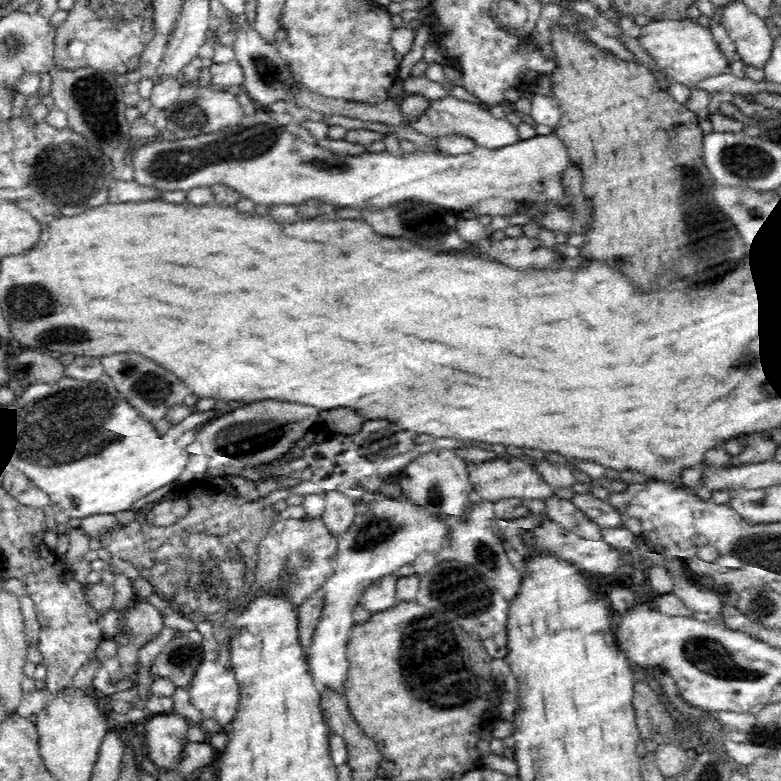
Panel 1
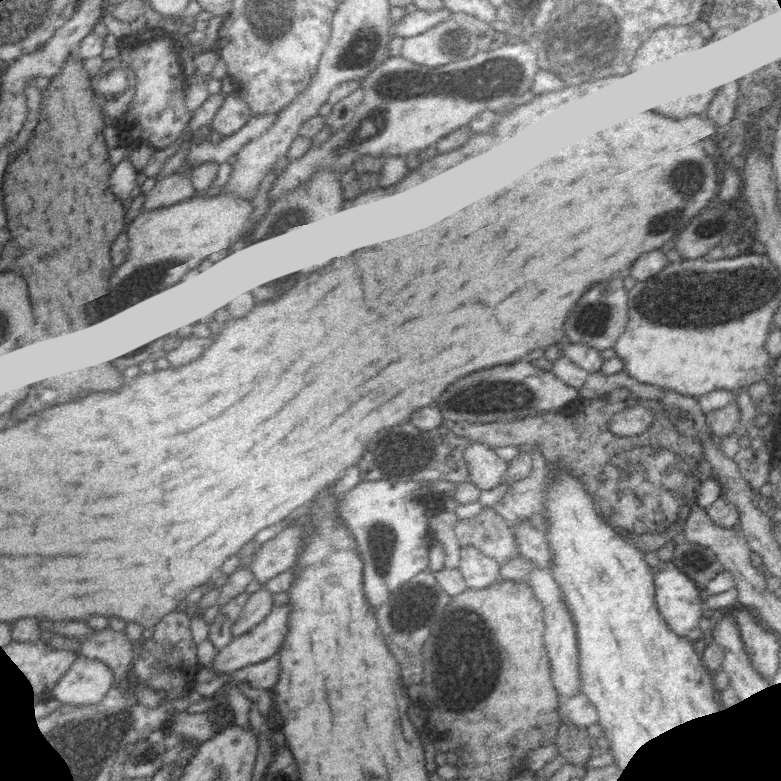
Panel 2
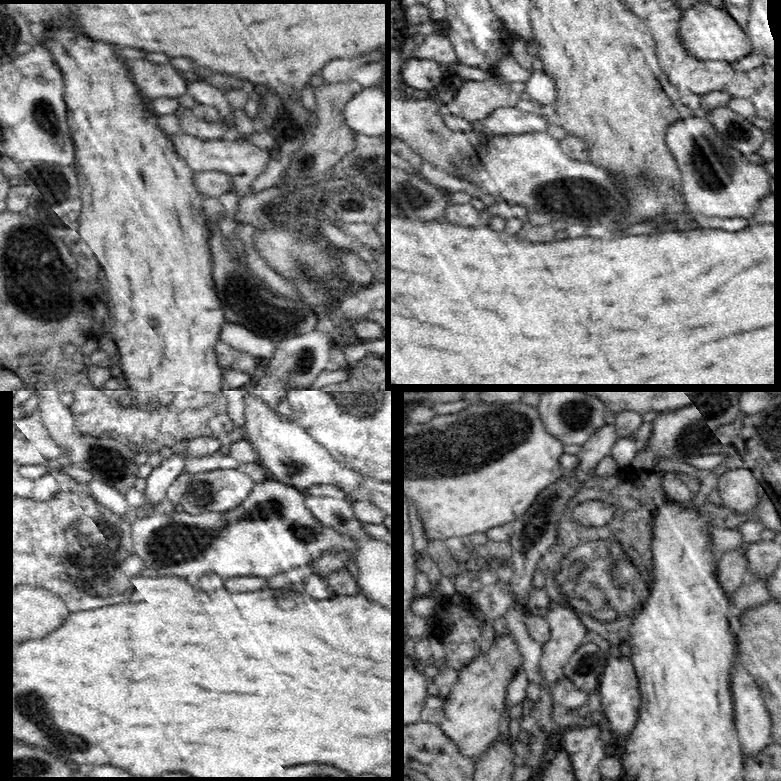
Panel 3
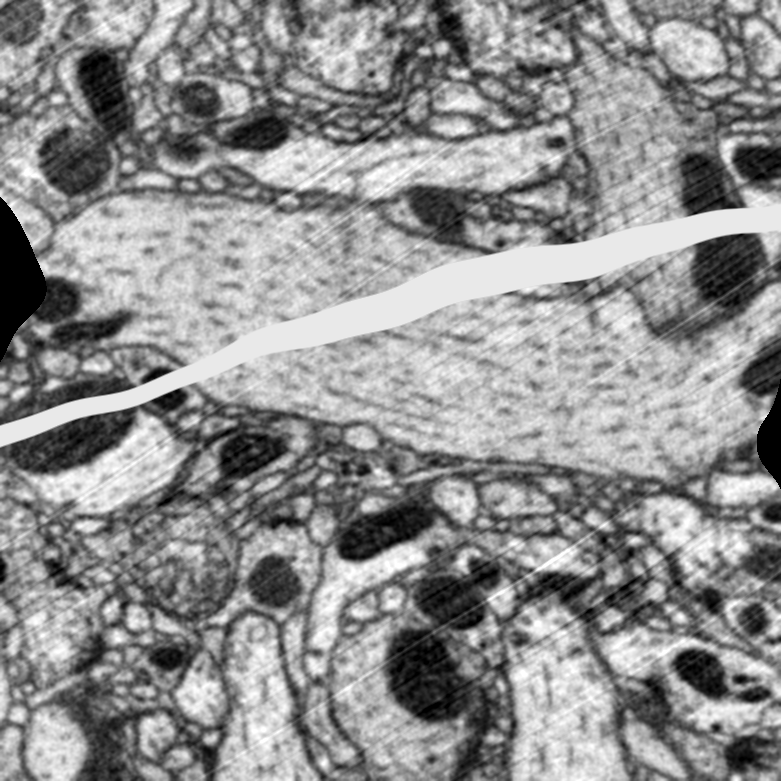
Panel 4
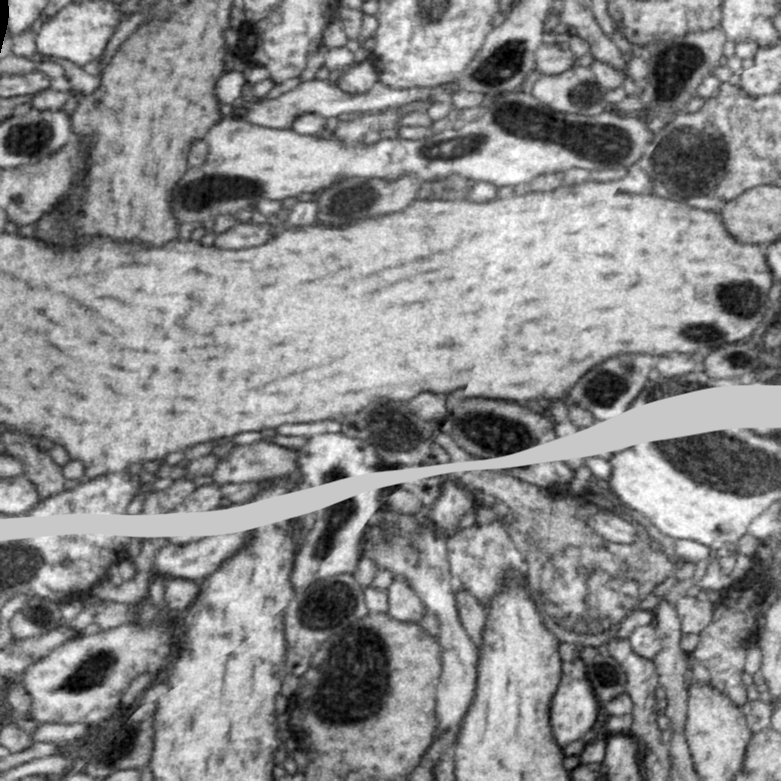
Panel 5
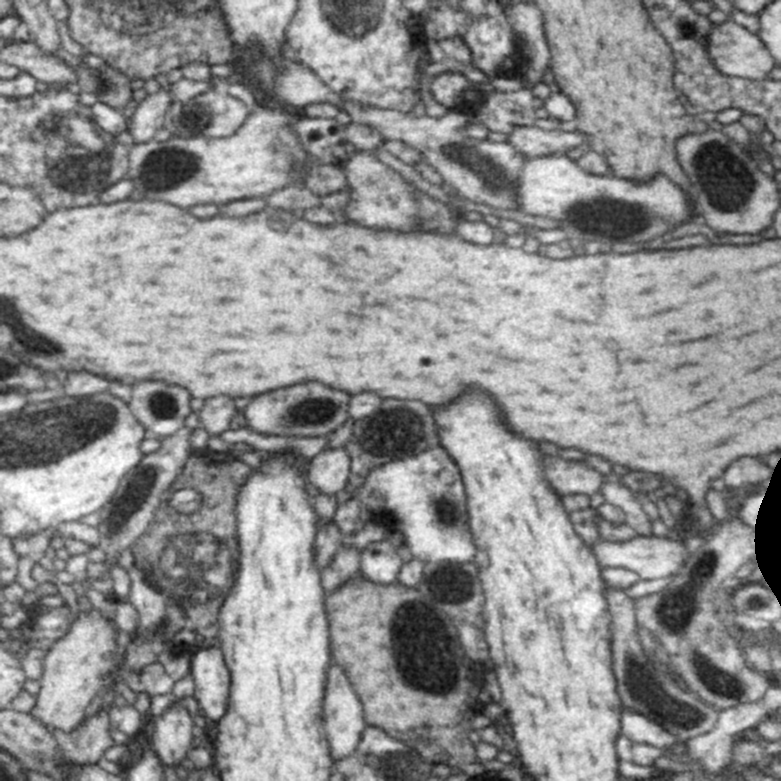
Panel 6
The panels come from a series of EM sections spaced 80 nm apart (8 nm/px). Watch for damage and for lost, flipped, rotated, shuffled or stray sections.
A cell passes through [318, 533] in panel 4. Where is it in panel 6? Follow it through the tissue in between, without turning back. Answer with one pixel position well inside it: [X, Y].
[329, 471]

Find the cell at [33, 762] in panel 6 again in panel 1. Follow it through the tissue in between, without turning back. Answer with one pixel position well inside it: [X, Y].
[11, 777]

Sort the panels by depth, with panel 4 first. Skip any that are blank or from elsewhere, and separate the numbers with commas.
4, 1, 5, 2, 3, 6

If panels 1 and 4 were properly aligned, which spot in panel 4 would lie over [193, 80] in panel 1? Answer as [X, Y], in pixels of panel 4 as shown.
[201, 64]

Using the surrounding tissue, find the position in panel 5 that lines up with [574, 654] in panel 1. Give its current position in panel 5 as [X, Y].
[214, 674]

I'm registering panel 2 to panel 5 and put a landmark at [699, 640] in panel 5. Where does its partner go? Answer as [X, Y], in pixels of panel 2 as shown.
[770, 492]

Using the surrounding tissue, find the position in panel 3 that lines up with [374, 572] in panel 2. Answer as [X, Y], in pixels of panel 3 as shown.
[64, 139]

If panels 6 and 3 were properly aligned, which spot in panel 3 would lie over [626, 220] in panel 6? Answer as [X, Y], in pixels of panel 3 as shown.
[610, 202]

